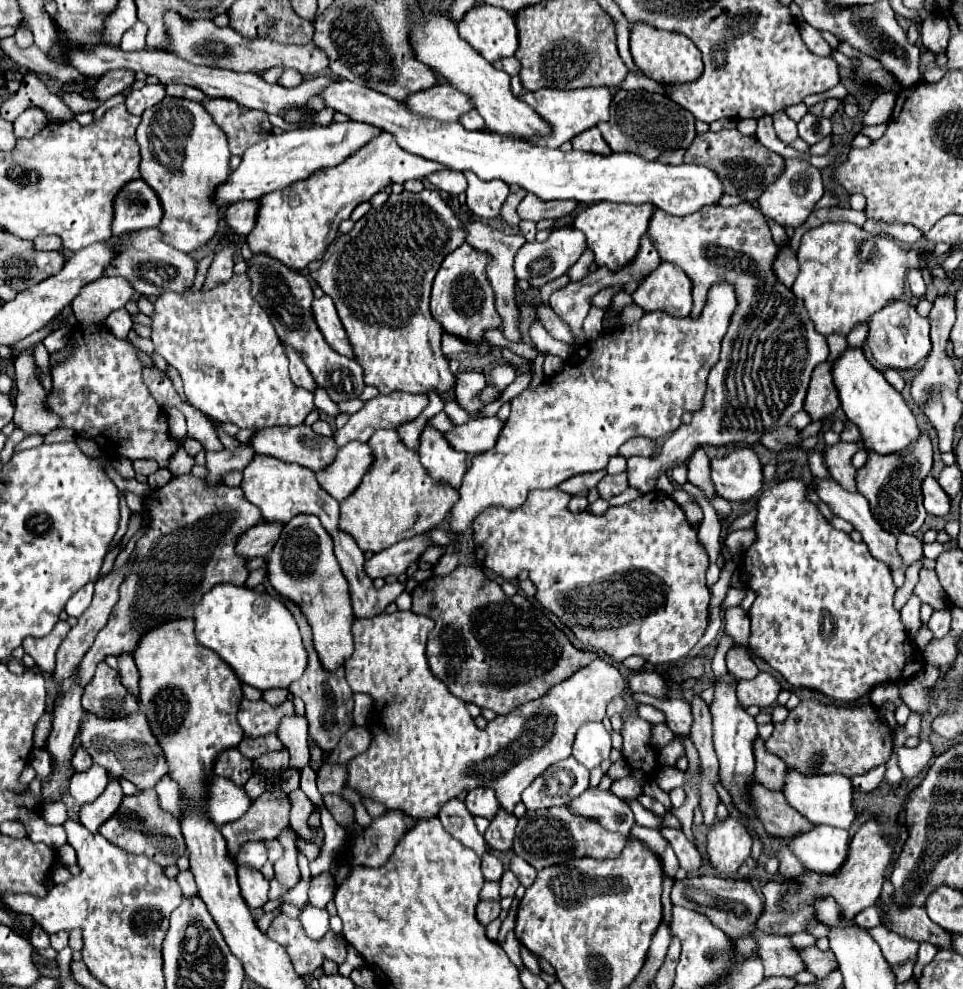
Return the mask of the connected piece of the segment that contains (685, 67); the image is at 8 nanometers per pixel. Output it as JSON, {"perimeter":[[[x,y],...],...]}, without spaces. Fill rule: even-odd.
{"perimeter":[[[636,24],[630,32],[630,52],[636,62],[636,66],[648,76],[654,78],[660,84],[682,84],[692,82],[702,74],[702,54],[694,46],[690,38],[684,38],[684,34],[668,32],[668,30],[656,30],[652,26]]]}

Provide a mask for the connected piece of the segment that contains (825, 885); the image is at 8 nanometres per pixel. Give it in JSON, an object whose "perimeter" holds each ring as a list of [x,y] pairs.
{"perimeter":[[[874,820],[866,822],[852,838],[850,848],[848,848],[848,858],[844,860],[844,866],[840,870],[836,870],[836,874],[826,876],[826,874],[816,874],[812,870],[806,870],[804,874],[800,874],[792,880],[766,882],[762,886],[764,912],[760,914],[756,928],[762,932],[784,934],[784,936],[808,932],[808,924],[818,922],[814,904],[828,896],[834,898],[836,904],[842,908],[844,918],[852,920],[858,912],[862,912],[864,908],[874,906],[878,902],[882,882],[886,876],[886,868],[892,862],[892,852],[894,852],[892,842],[878,830],[876,822]]]}

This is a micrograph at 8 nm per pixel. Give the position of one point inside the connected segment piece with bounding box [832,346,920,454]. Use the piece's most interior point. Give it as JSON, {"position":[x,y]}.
{"position":[887,425]}

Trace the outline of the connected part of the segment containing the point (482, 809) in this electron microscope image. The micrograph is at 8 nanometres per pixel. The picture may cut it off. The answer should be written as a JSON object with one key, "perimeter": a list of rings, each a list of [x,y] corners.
{"perimeter":[[[478,786],[476,790],[470,790],[466,800],[464,800],[464,804],[466,804],[466,808],[470,810],[472,816],[484,816],[488,820],[500,808],[500,804],[496,802],[494,790],[488,790],[486,786]]]}

